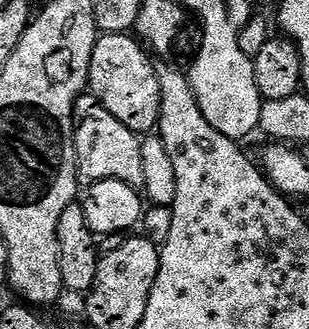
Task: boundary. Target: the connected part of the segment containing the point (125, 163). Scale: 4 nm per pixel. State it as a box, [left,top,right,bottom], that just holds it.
[75,95,145,190]

